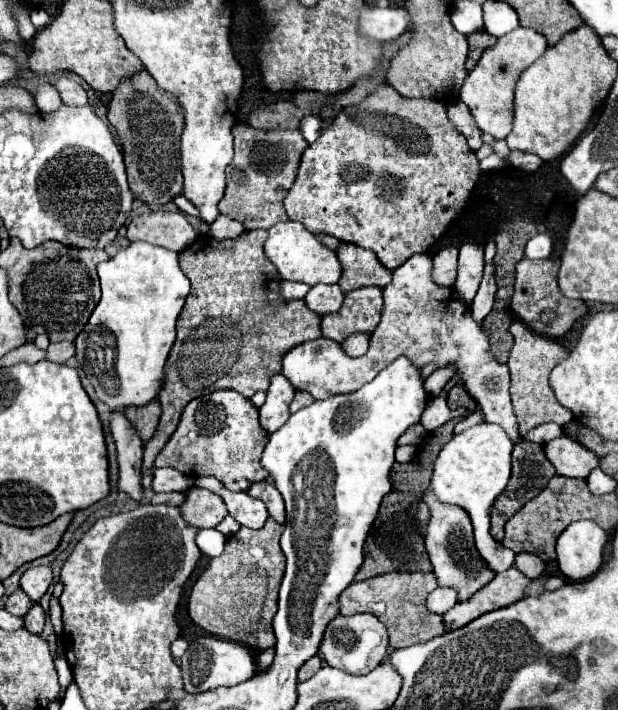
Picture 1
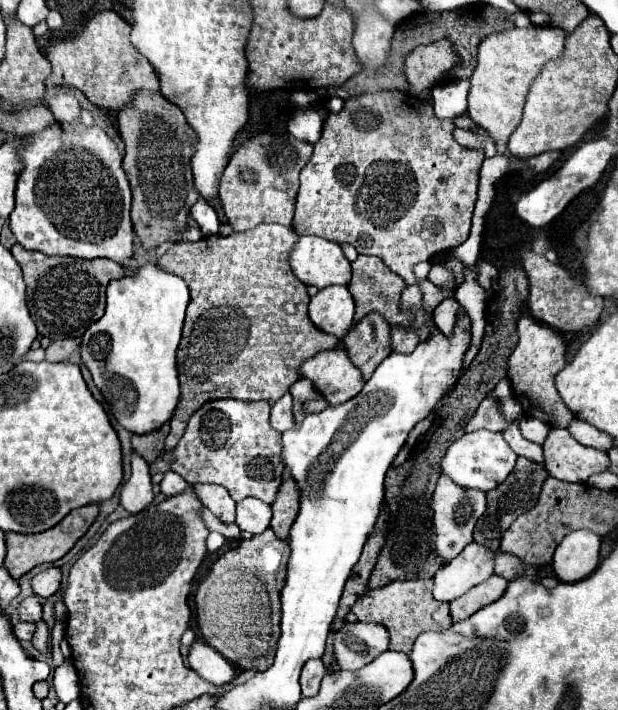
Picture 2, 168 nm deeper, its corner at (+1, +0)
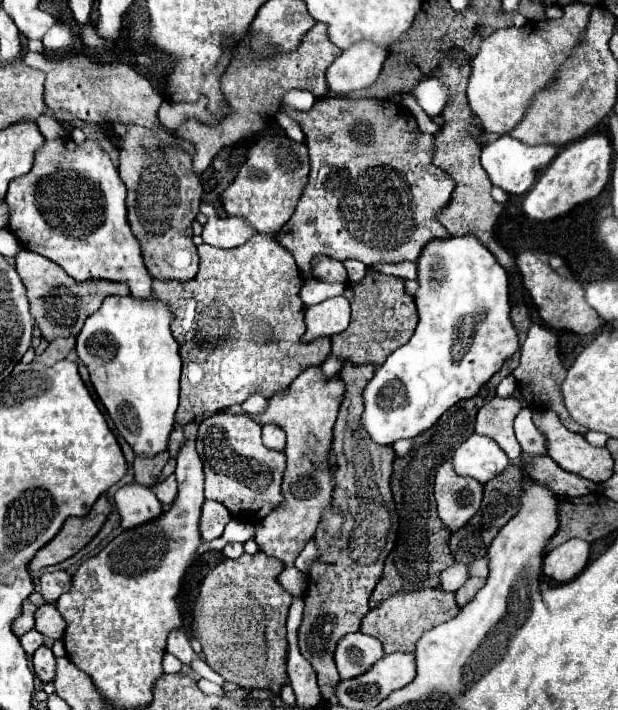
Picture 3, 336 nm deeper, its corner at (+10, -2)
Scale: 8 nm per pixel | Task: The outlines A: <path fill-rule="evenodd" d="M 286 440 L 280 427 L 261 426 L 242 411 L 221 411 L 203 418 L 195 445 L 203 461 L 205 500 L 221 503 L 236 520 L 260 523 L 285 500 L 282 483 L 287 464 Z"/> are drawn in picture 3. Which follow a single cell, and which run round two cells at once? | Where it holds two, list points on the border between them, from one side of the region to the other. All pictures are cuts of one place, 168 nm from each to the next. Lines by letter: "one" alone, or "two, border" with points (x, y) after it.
A: two, border (261, 426), (260, 438), (262, 442), (269, 448), (284, 452)

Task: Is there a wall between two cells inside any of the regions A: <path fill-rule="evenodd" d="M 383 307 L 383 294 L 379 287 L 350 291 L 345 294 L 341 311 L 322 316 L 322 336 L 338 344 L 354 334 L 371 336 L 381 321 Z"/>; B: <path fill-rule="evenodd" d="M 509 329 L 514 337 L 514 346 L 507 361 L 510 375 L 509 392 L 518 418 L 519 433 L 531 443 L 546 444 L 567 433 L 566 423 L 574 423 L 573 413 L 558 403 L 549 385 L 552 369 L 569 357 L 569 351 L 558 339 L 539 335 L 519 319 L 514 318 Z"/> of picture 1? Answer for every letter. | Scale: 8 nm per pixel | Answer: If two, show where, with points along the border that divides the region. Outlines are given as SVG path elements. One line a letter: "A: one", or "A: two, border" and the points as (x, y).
A: one
B: two, border (565, 428), (549, 421), (534, 426), (522, 435)

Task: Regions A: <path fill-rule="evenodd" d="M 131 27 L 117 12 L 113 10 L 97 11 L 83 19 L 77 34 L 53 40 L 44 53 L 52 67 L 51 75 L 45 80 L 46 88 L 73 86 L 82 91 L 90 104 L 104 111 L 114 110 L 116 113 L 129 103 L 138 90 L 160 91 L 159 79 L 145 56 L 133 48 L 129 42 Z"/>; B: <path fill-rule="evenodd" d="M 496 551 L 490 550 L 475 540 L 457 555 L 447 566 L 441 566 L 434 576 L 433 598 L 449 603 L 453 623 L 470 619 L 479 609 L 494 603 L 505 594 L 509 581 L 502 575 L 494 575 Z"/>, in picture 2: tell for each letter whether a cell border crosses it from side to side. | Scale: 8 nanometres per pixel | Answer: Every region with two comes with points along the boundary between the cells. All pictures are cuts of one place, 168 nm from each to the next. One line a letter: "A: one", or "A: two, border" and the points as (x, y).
A: one
B: two, border (493, 575), (471, 586), (448, 602)

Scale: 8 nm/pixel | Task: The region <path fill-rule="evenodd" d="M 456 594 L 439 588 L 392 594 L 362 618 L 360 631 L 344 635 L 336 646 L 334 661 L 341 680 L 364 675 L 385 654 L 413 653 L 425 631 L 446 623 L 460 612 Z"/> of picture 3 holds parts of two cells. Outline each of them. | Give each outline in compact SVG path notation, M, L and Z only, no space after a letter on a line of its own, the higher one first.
M439 588L400 592L385 598L377 608L365 614L361 621L360 632L378 639L383 645L385 654L413 653L416 650L417 641L425 631L456 617L460 609L456 594L441 591Z
M357 631L340 639L334 661L341 680L348 680L364 675L384 655L383 645L378 639Z

